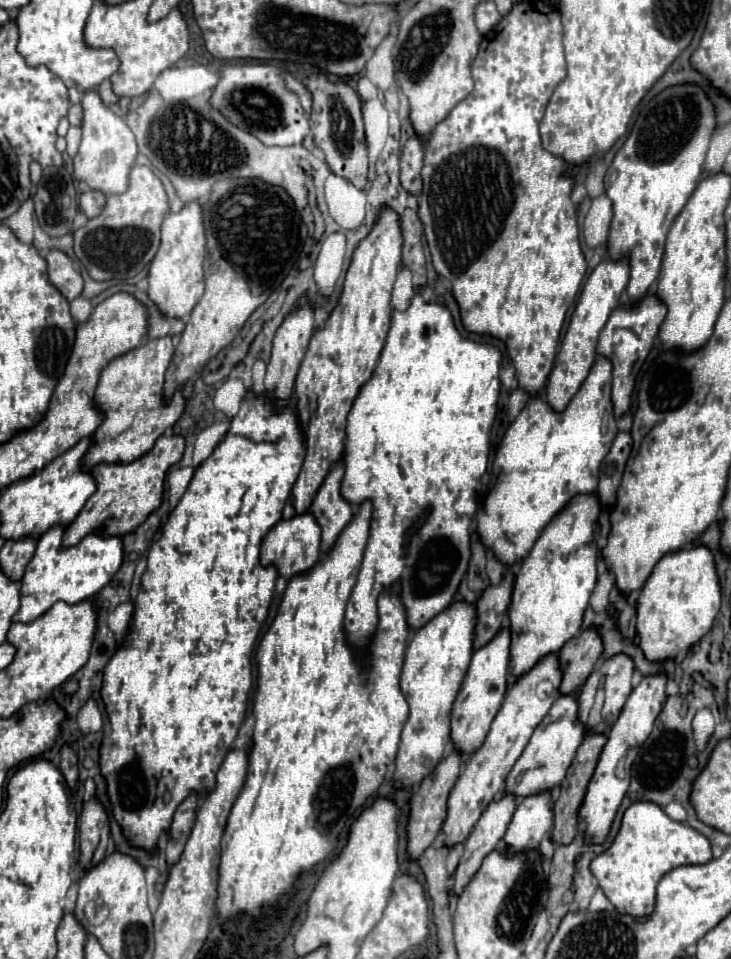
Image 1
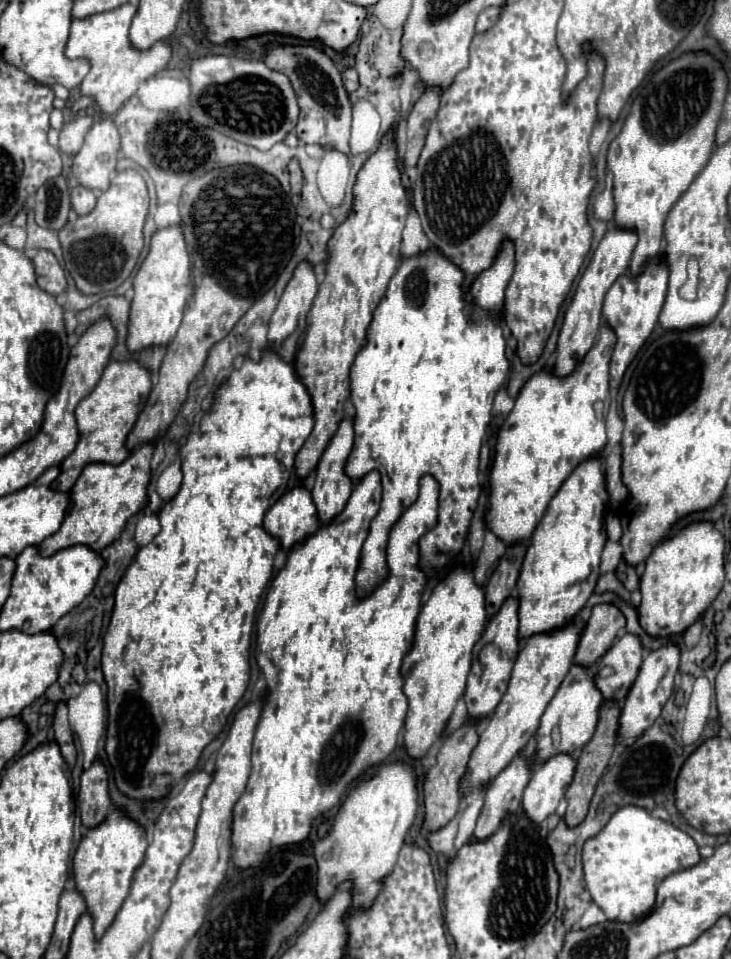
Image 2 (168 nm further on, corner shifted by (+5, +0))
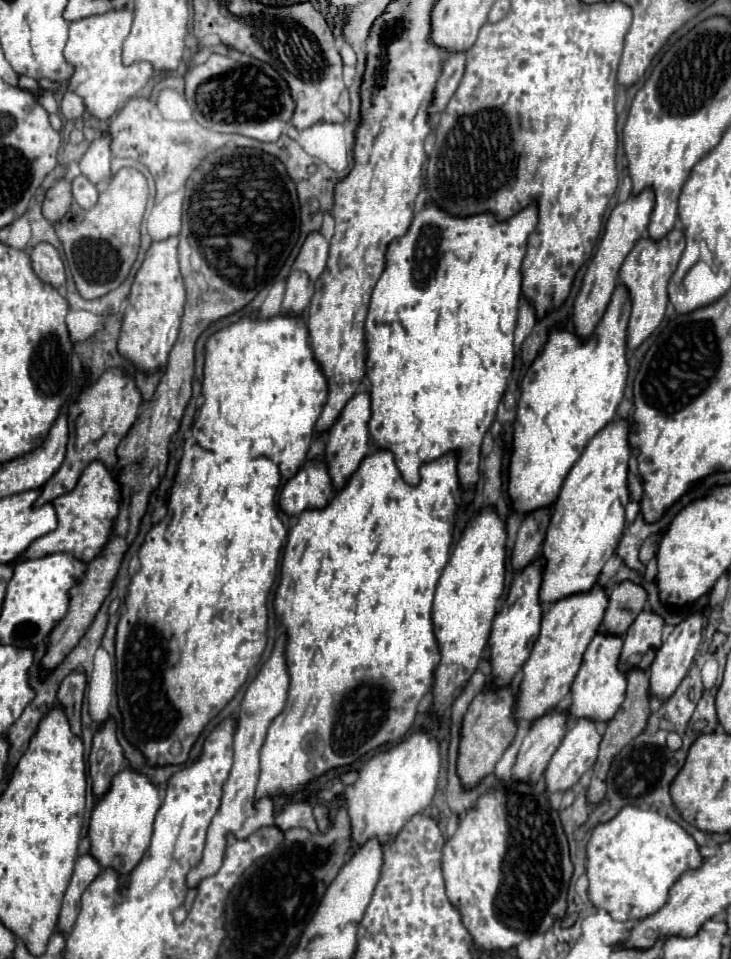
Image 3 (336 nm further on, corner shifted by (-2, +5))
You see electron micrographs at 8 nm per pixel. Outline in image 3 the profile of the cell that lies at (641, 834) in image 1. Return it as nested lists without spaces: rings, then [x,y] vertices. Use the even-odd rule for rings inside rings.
[[[626,805],[612,821],[596,825],[586,849],[588,849],[586,875],[590,879],[588,897],[594,903],[594,907],[606,909],[616,921],[630,919],[640,921],[648,915],[654,915],[668,901],[668,889],[676,883],[676,879],[684,871],[702,865],[700,849],[686,829],[682,829],[678,823],[674,823],[670,817],[658,811],[644,811],[634,805]]]

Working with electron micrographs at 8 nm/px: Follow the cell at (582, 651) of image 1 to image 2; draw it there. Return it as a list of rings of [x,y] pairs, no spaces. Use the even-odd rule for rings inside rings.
[[[613,604],[595,606],[591,618],[587,620],[587,628],[581,634],[575,654],[575,664],[585,664],[585,666],[595,664],[595,660],[611,648],[621,628],[625,628],[625,616],[617,606]]]

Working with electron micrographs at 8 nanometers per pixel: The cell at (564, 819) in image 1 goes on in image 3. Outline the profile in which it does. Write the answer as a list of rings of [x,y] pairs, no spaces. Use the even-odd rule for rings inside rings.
[[[632,669],[626,675],[628,679],[628,689],[626,689],[626,699],[622,703],[622,707],[618,709],[618,713],[608,721],[608,727],[602,735],[600,741],[600,753],[594,765],[594,773],[590,779],[590,785],[586,789],[586,799],[588,803],[600,803],[604,799],[606,793],[606,773],[610,769],[610,761],[616,757],[616,753],[620,753],[620,749],[624,749],[624,745],[628,745],[628,741],[632,741],[634,737],[638,737],[644,727],[646,727],[646,719],[648,719],[648,705],[650,705],[650,697],[648,697],[648,677],[644,671],[640,669]]]

